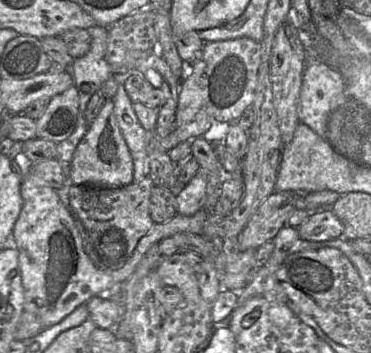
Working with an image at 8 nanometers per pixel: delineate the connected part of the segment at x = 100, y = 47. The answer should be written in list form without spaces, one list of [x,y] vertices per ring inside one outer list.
[[[94,26],[87,31],[91,37],[91,47],[84,56],[73,59],[71,74],[78,91],[88,91],[84,93],[89,99],[104,82],[113,76],[113,73],[105,59],[108,29]]]

